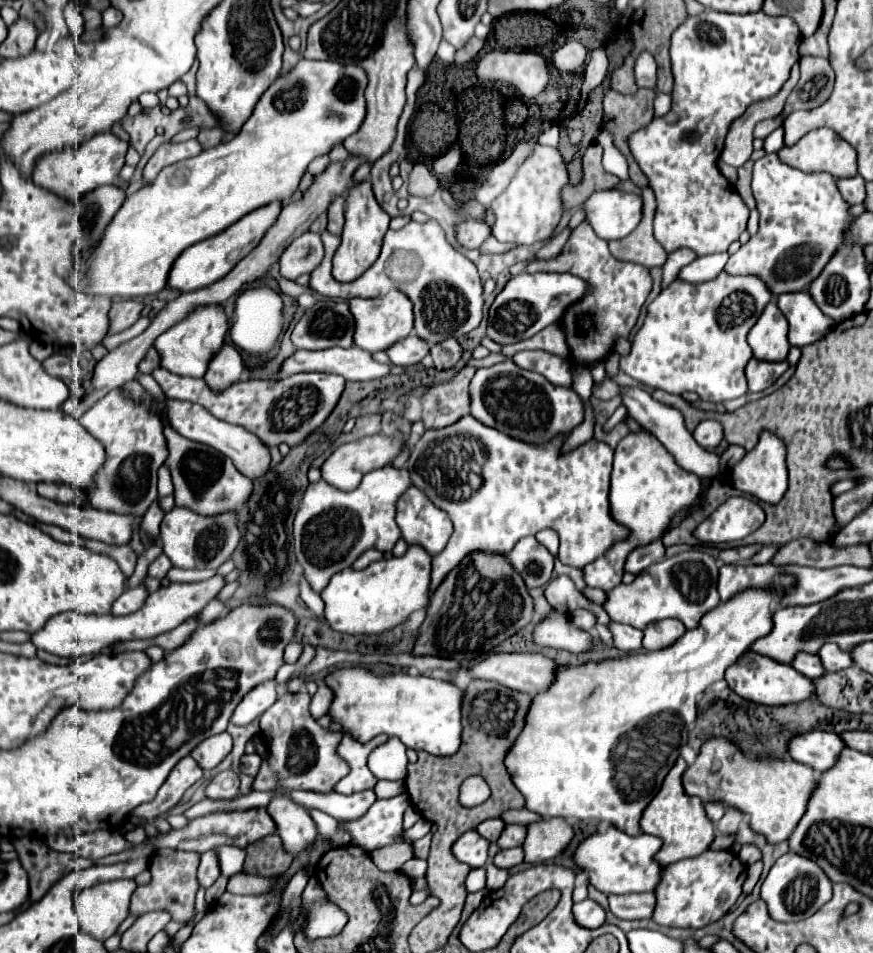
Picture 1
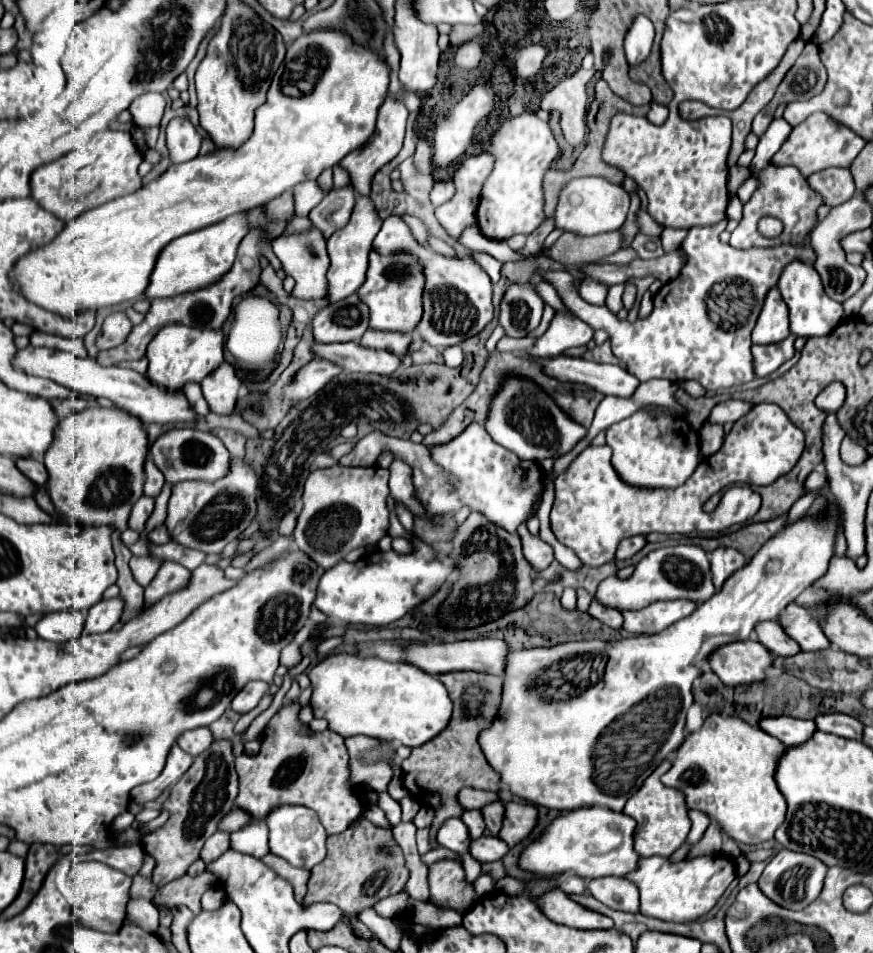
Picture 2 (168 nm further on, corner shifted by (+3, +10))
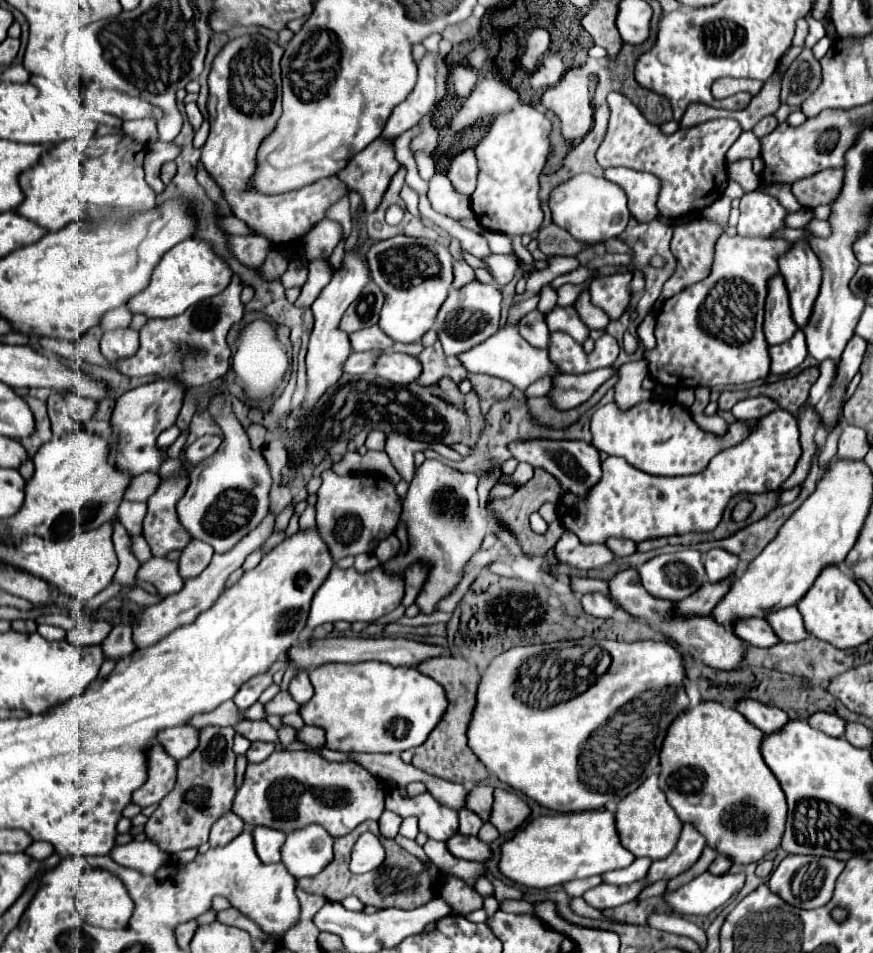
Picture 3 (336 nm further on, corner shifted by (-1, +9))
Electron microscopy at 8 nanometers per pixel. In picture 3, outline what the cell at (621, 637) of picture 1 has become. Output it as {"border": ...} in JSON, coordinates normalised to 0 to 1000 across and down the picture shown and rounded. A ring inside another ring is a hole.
{"border":[[[674,622],[667,626],[667,637],[671,639],[671,643],[680,645],[680,647],[687,647],[687,650],[701,650],[706,637],[692,626],[692,624],[685,624],[685,622]]]}

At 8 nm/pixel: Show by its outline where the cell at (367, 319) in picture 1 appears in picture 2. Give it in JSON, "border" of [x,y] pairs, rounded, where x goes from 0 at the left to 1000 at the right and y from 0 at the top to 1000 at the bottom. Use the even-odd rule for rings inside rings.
{"border":[[[424,262],[424,279],[419,288],[419,296],[410,304],[410,311],[415,317],[424,323],[424,344],[428,346],[449,346],[449,348],[472,348],[481,334],[483,334],[483,300],[488,298],[488,292],[483,292],[483,277],[479,271],[472,271],[472,267],[433,267],[431,262]]]}

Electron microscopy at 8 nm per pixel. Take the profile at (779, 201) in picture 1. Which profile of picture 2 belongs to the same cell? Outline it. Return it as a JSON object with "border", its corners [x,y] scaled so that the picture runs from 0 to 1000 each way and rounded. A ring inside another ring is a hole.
{"border":[[[882,172],[868,183],[871,197],[861,204],[861,208],[852,214],[852,225],[843,241],[838,243],[836,256],[841,260],[864,260],[864,258],[893,258],[893,256],[916,256],[923,252],[928,241],[935,237],[935,218],[942,216],[942,208],[928,199],[921,191],[923,187],[907,174],[887,174]],[[875,227],[887,227],[896,231],[898,243],[891,250],[877,250],[868,243],[868,231]]]}

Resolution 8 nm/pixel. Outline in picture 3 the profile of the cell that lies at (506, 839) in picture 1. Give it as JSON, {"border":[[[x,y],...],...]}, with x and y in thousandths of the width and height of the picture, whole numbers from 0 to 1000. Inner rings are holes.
{"border":[[[545,824],[536,838],[534,838],[534,847],[541,849],[543,853],[548,853],[548,857],[559,864],[561,861],[561,853],[564,853],[564,845],[566,845],[566,828],[559,824]]]}

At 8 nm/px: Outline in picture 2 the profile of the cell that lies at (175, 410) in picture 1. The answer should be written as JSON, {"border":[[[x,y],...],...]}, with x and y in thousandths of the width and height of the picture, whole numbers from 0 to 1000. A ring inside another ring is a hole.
{"border":[[[30,363],[21,367],[16,374],[16,384],[25,388],[27,392],[39,392],[46,397],[62,399],[71,405],[78,405],[87,413],[105,416],[105,418],[124,418],[140,430],[156,434],[165,443],[179,443],[179,445],[199,445],[199,443],[218,443],[225,441],[225,434],[220,432],[213,416],[208,411],[195,411],[188,409],[174,401],[167,399],[165,392],[158,392],[153,388],[135,386],[135,384],[115,384],[105,376],[89,376],[80,369],[60,367],[60,365],[39,365]]]}

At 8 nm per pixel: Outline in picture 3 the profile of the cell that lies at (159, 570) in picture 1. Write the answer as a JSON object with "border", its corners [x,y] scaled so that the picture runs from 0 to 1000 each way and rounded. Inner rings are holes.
{"border":[[[220,566],[206,580],[206,587],[204,587],[204,597],[206,597],[206,603],[211,608],[215,605],[222,605],[227,601],[231,601],[231,597],[241,591],[243,587],[243,580],[245,576],[227,566]]]}

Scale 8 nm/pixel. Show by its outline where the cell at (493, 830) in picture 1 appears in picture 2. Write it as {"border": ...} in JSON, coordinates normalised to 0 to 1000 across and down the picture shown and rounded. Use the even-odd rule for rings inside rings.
{"border":[[[534,850],[529,856],[529,863],[536,867],[536,873],[538,873],[538,879],[545,881],[552,877],[554,873],[554,858],[552,858],[552,852],[550,850]]]}

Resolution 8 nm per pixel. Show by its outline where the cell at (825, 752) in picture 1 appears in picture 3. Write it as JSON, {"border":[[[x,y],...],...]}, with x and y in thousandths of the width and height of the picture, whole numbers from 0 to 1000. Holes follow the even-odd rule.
{"border":[[[855,733],[855,738],[845,738],[843,742],[861,761],[873,765],[877,771],[891,769],[898,765],[898,761],[905,757],[903,750],[896,744],[877,742],[873,738],[861,738],[861,733]]]}

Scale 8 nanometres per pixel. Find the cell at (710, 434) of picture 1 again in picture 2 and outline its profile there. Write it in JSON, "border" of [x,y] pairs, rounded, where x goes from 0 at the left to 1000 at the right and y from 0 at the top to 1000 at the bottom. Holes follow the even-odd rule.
{"border":[[[832,420],[832,422],[825,422],[822,426],[818,426],[818,430],[811,437],[811,441],[813,443],[822,443],[822,445],[843,443],[845,439],[857,434],[861,428],[864,428],[864,424],[852,422],[852,420]]]}

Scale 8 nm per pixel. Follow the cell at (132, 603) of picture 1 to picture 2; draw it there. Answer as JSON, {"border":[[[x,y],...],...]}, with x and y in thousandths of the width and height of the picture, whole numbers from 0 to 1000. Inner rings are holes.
{"border":[[[128,627],[128,630],[112,632],[110,636],[105,636],[101,640],[96,665],[117,665],[117,663],[128,661],[128,657],[137,651],[140,640],[142,640],[140,627]]]}

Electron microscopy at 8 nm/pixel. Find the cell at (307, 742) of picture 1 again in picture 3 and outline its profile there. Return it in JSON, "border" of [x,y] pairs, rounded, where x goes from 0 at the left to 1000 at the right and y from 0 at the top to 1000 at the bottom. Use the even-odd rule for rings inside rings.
{"border":[[[314,788],[305,799],[291,803],[284,801],[282,811],[279,811],[279,822],[270,832],[268,847],[266,851],[286,868],[302,866],[312,868],[325,874],[332,874],[341,868],[351,868],[351,864],[367,864],[380,878],[392,878],[399,876],[408,866],[412,866],[419,859],[433,861],[438,851],[440,851],[440,836],[442,836],[442,824],[419,811],[412,803],[403,799],[385,801],[385,799],[373,799],[364,790],[357,788]]]}

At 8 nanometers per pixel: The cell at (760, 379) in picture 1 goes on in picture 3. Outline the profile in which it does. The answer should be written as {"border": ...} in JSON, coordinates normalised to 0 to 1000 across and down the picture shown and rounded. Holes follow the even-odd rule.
{"border":[[[914,345],[910,349],[910,354],[900,360],[887,362],[882,364],[882,391],[903,391],[910,385],[914,385],[921,377],[923,377],[926,368],[923,368],[923,358],[921,358],[921,349]]]}

